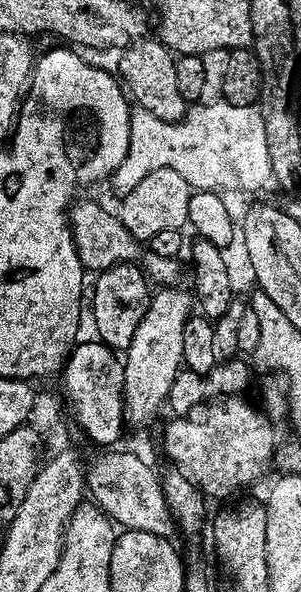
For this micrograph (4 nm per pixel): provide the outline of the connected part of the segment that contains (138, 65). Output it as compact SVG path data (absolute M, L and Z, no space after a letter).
M142 38L127 46L110 46L109 49L79 45L74 47L74 51L78 59L89 67L118 74L120 79L126 78L128 93L140 109L149 111L166 122L178 122L184 117L189 106L178 87L174 55L158 39L149 39Z

